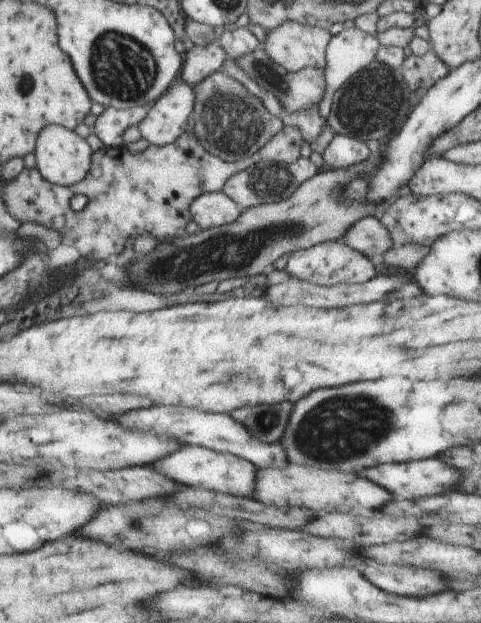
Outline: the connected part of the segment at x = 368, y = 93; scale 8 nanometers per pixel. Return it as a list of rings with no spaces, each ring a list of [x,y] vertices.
[[[375,59],[333,94],[331,112],[326,122],[336,134],[352,136],[363,142],[378,140],[383,144],[403,128],[413,108],[410,88],[400,71]]]

